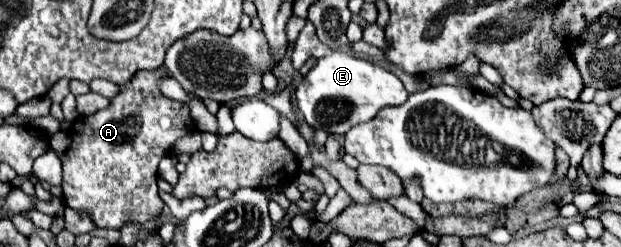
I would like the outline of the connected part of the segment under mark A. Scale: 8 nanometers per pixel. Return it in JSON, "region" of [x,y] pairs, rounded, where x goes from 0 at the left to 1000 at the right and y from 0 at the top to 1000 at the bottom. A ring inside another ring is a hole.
{"region":[[[267,267],[222,283],[193,348],[174,437],[129,470],[113,510],[116,583],[100,632],[103,818],[119,850],[138,850],[155,915],[190,931],[203,899],[251,883],[264,842],[251,753],[254,656],[274,623],[287,559],[306,534],[309,470],[303,421],[267,397],[254,364],[261,316],[271,316]]]}

